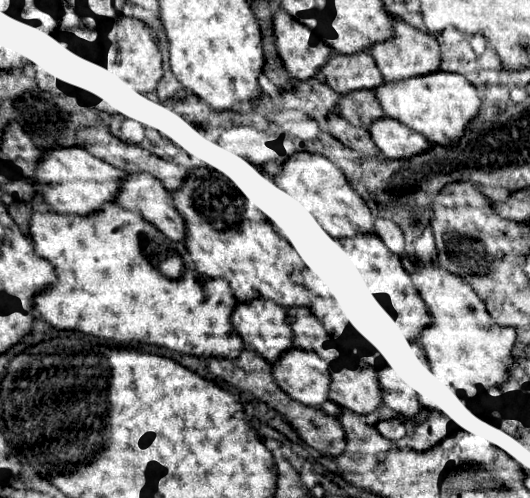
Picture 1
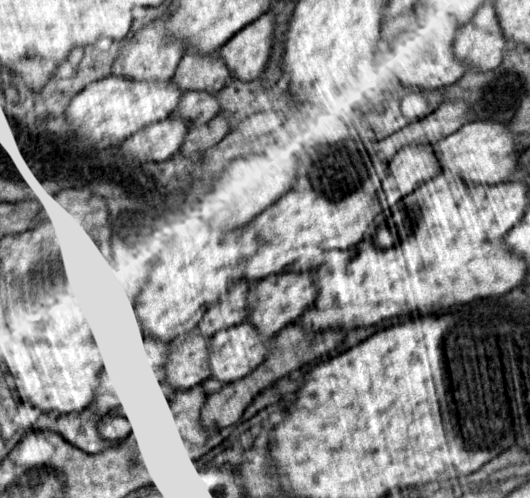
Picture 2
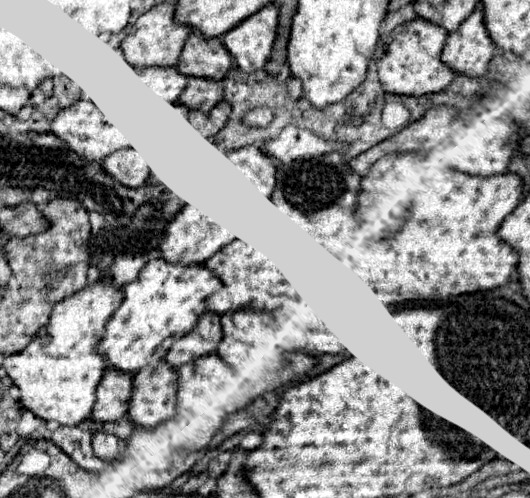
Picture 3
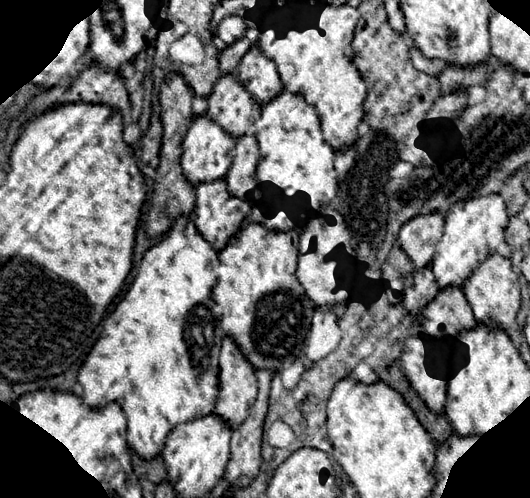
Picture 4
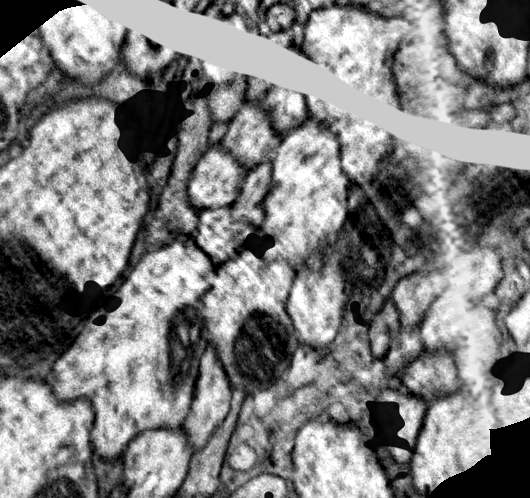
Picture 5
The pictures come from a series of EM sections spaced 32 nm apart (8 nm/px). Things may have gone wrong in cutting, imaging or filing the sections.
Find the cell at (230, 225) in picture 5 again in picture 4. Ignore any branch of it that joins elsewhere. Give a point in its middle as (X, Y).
(218, 216)

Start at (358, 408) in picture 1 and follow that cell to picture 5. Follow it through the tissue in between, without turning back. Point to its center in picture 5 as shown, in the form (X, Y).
(251, 141)

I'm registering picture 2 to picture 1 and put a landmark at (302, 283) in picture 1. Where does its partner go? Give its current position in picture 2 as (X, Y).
(239, 255)

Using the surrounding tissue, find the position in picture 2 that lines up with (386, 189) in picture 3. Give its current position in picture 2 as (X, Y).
(409, 172)

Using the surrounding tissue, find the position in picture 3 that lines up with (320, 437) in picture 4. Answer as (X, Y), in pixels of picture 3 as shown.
(370, 82)

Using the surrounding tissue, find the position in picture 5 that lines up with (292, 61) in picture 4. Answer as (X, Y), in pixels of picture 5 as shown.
(331, 62)

